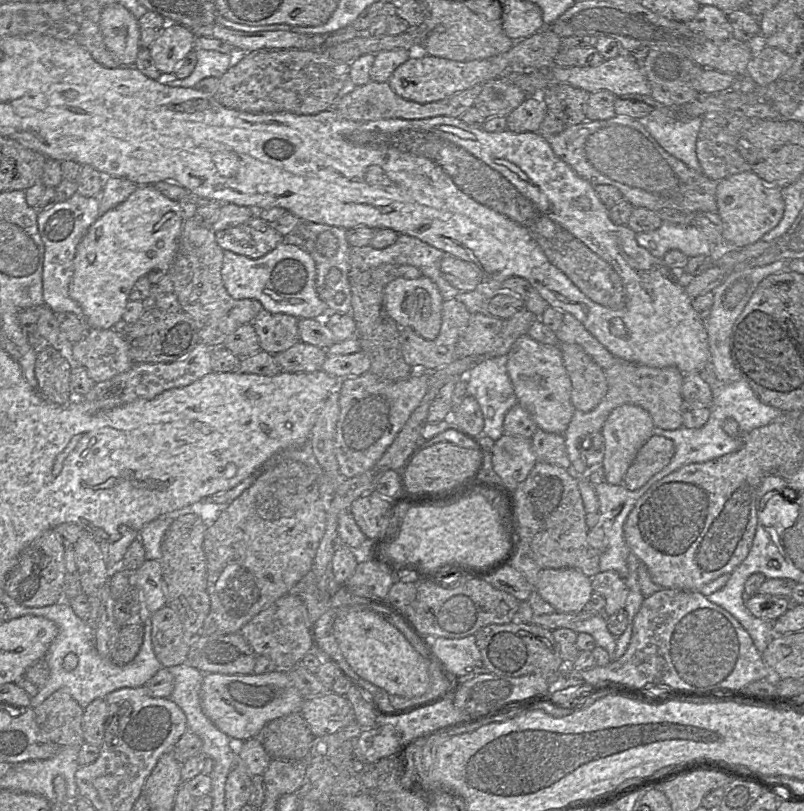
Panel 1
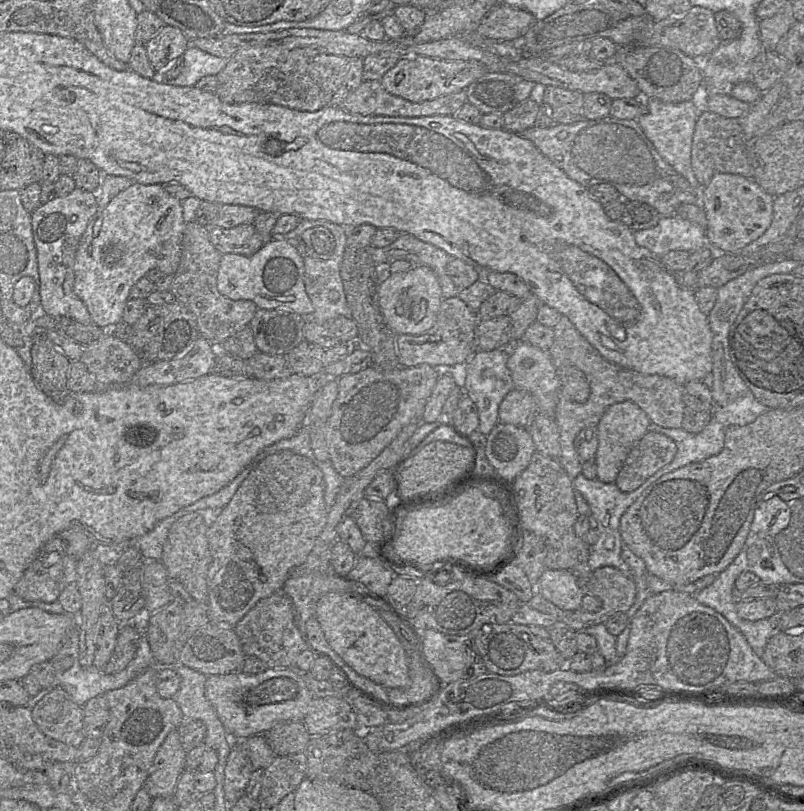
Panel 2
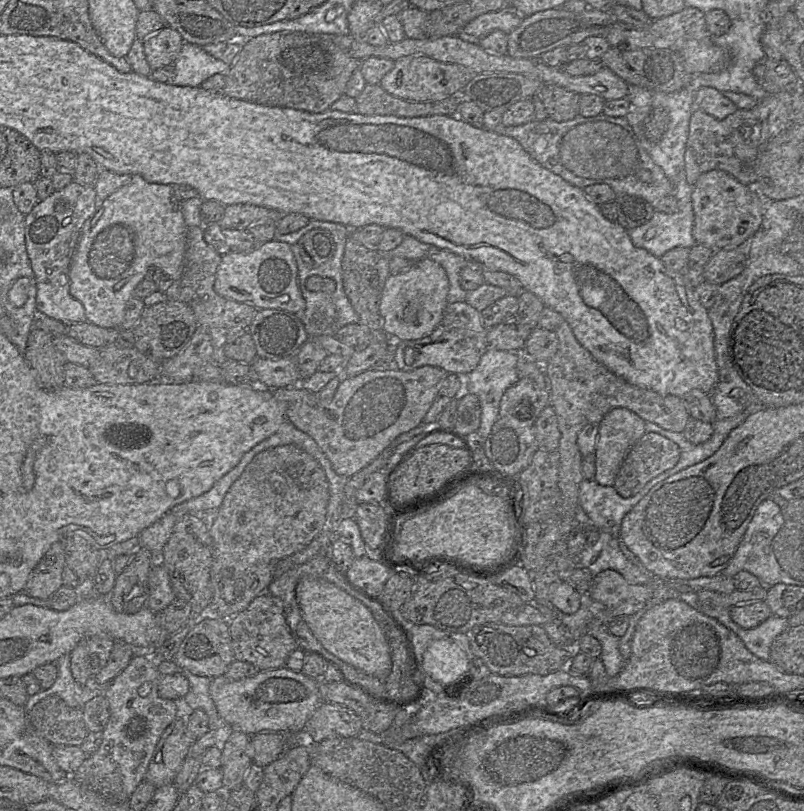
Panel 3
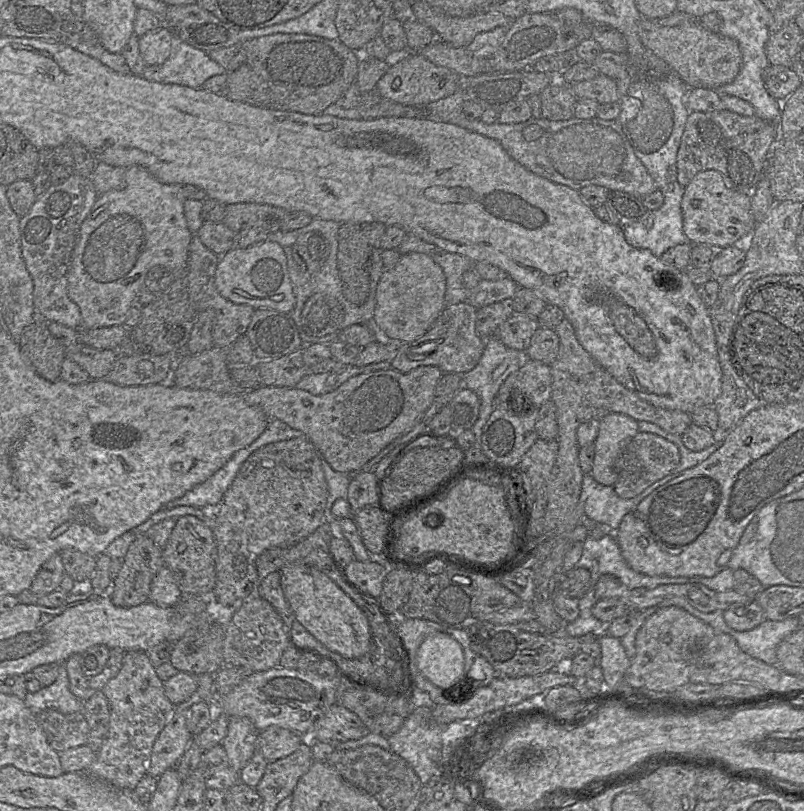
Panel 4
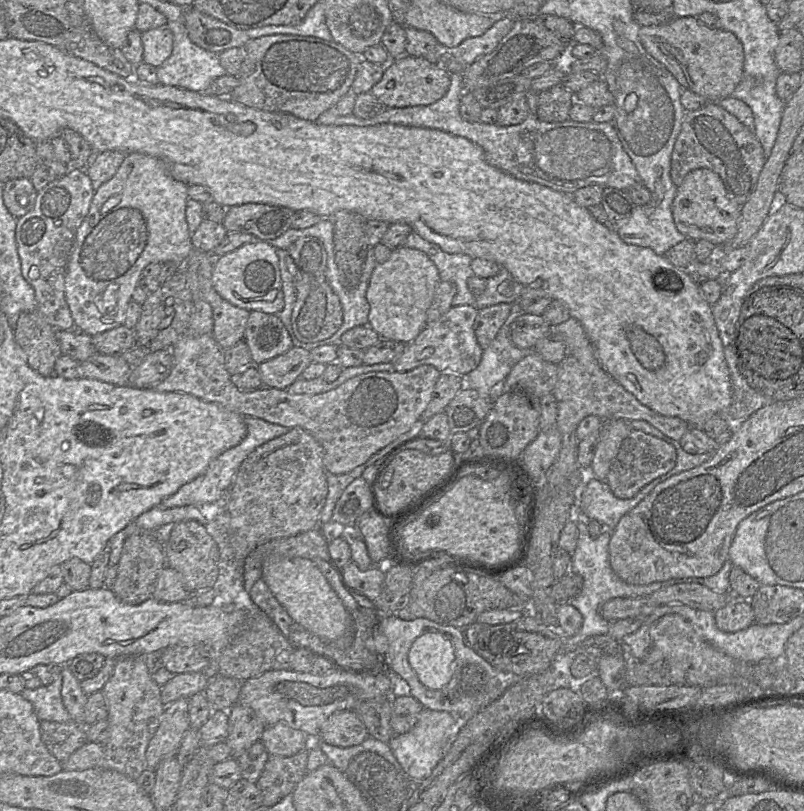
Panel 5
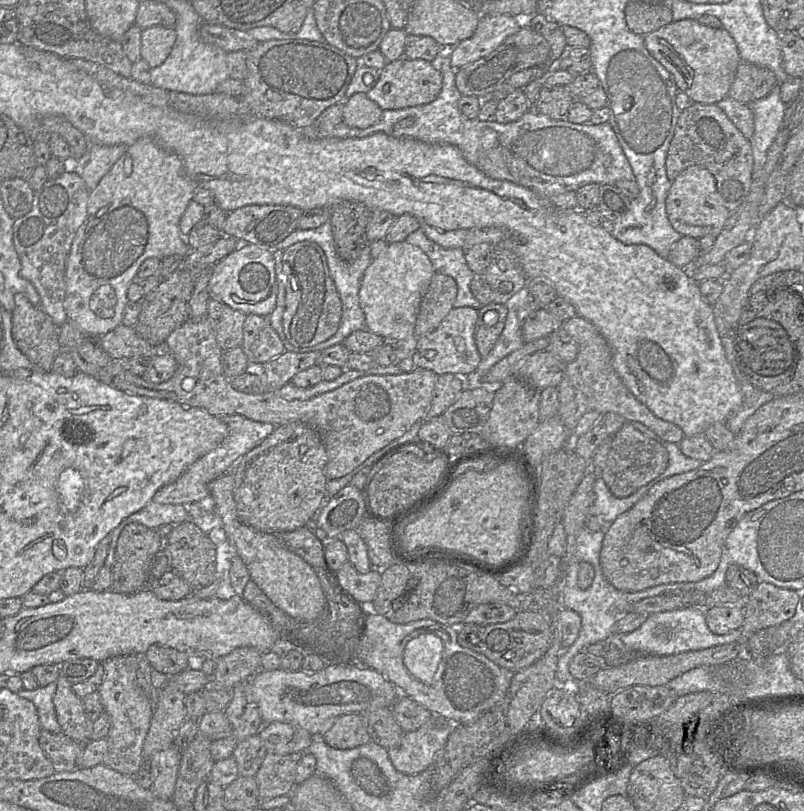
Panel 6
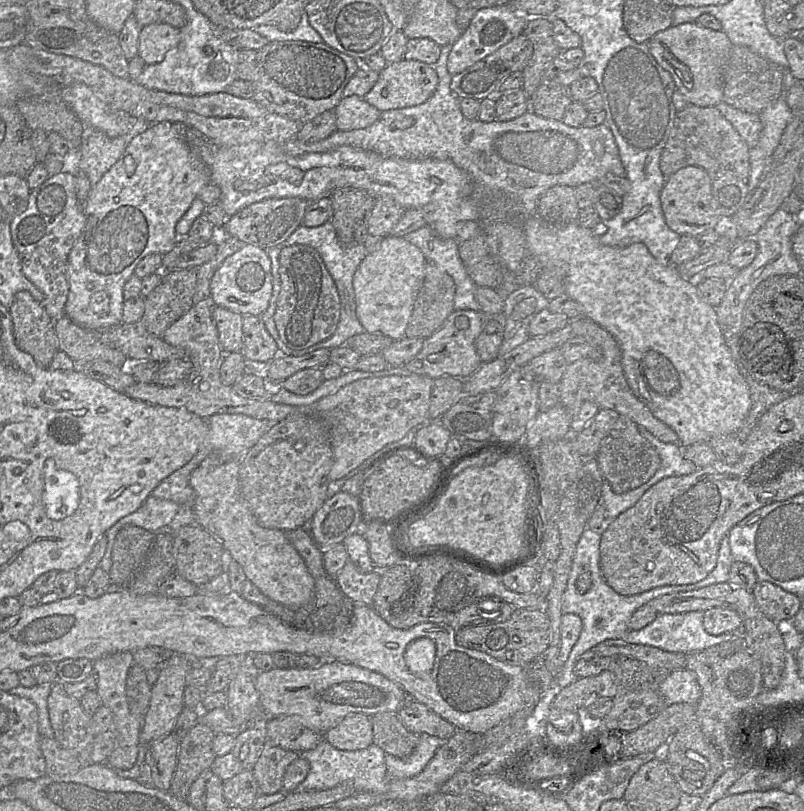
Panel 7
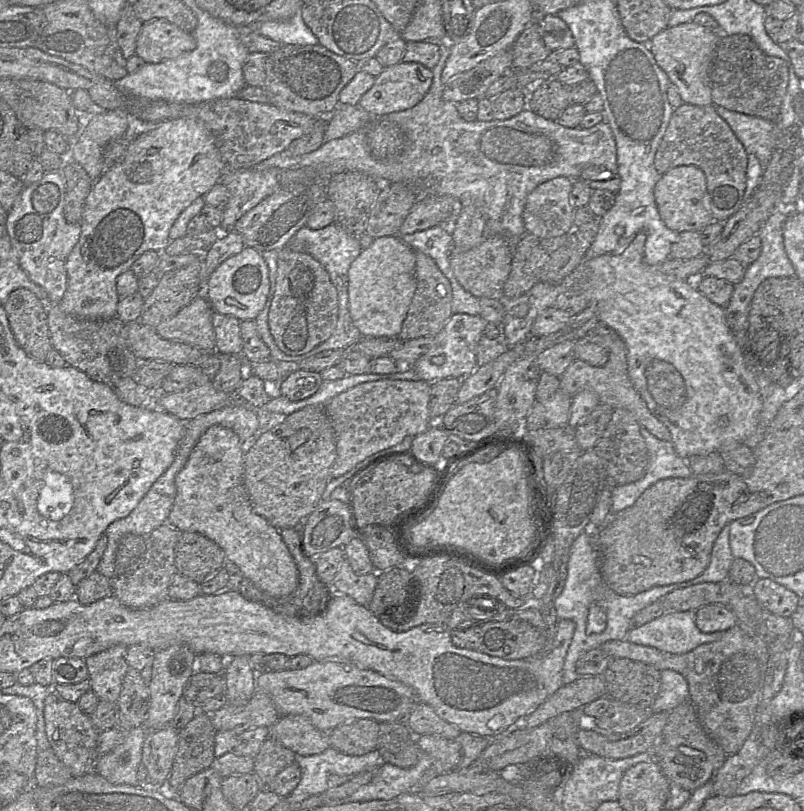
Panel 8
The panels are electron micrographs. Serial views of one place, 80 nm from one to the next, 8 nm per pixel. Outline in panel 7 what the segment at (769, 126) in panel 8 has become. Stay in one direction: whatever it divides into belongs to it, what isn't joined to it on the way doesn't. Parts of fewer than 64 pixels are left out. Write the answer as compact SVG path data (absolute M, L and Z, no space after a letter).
M724 101L719 102L716 108L732 124L749 148L753 148L757 144L762 130L758 114L739 110Z

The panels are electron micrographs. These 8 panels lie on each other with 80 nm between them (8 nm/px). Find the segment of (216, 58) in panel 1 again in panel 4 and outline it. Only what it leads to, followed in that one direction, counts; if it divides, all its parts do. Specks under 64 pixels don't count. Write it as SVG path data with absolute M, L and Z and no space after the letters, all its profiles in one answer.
M174 33L170 56L161 66L163 83L202 88L206 80L224 73L225 68L208 53L191 46Z

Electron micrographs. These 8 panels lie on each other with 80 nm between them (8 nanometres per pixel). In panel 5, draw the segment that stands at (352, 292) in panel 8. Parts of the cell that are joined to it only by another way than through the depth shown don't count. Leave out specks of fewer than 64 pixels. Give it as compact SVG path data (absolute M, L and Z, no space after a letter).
M399 246L392 249L390 257L374 268L366 292L370 306L368 326L382 340L409 344L426 326L426 315L441 281L438 269L421 250Z

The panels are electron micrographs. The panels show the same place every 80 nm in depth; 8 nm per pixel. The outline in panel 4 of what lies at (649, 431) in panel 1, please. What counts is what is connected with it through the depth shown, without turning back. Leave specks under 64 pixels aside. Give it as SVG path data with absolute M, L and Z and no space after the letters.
M621 413L600 420L590 475L600 484L613 486L617 480L616 462L630 440L639 433L638 421Z

